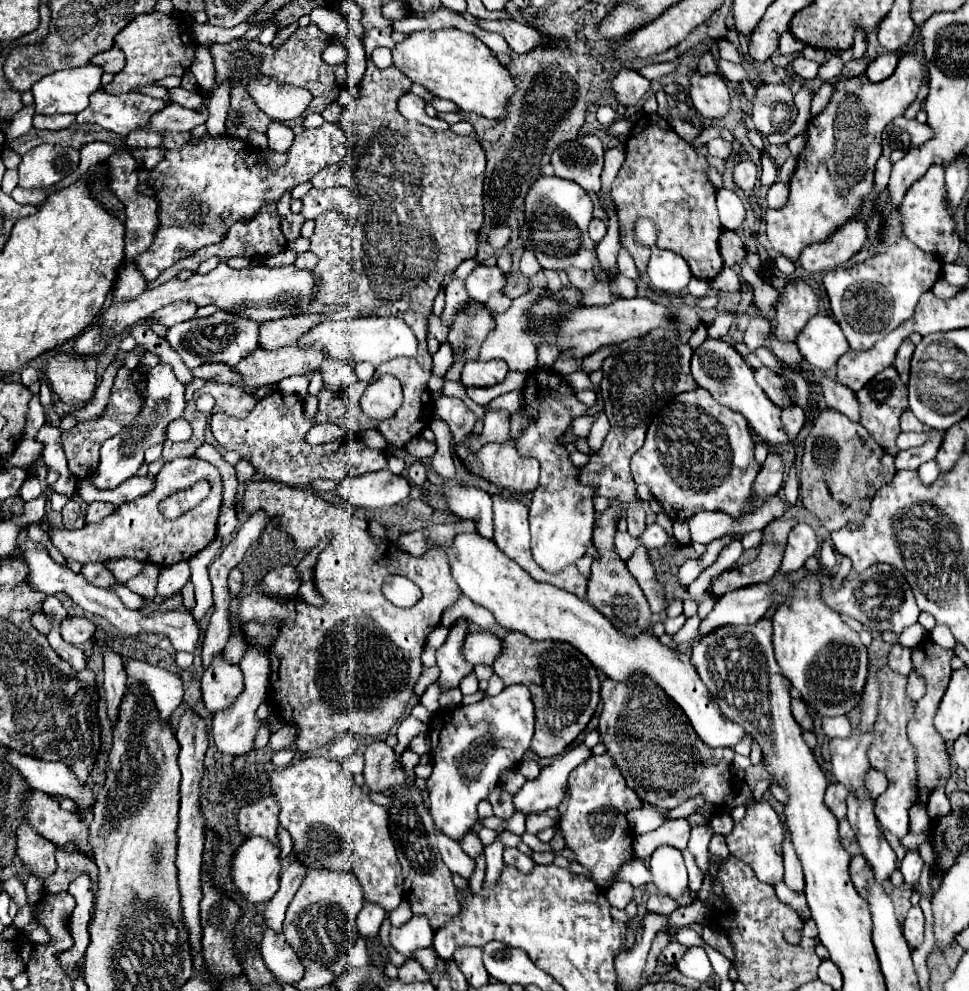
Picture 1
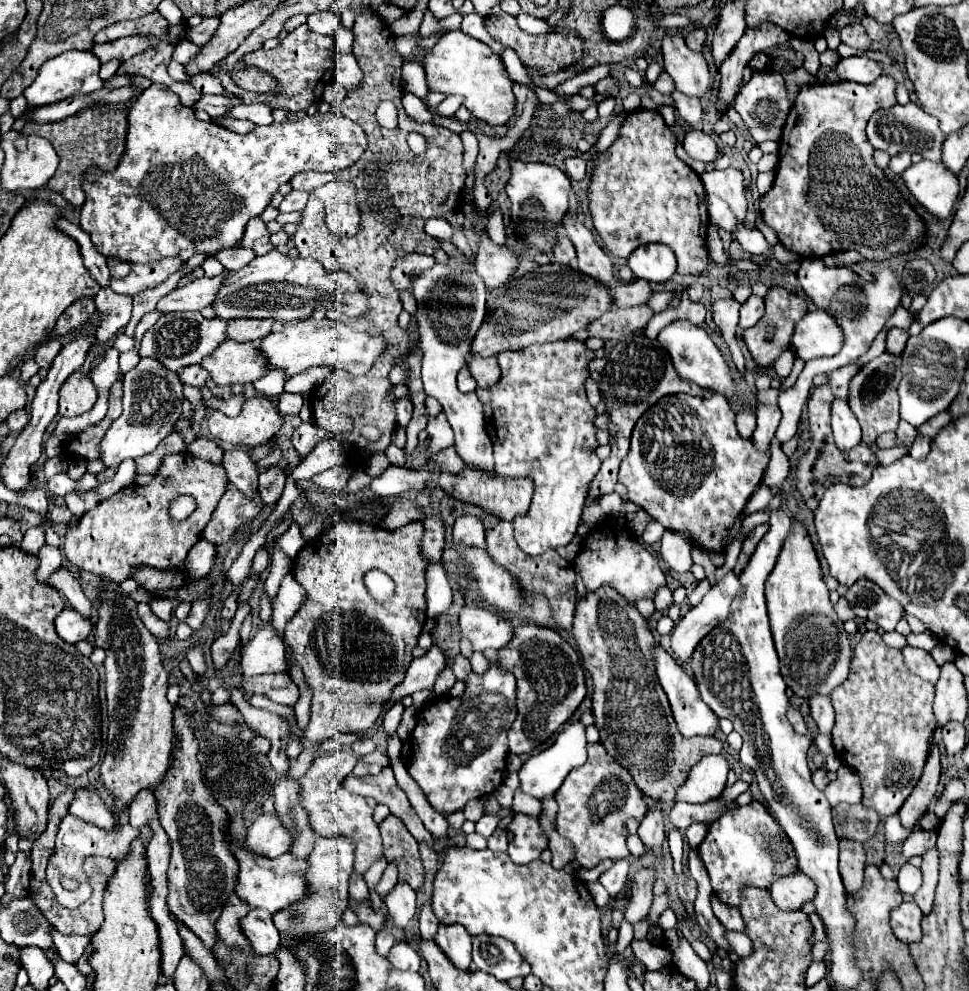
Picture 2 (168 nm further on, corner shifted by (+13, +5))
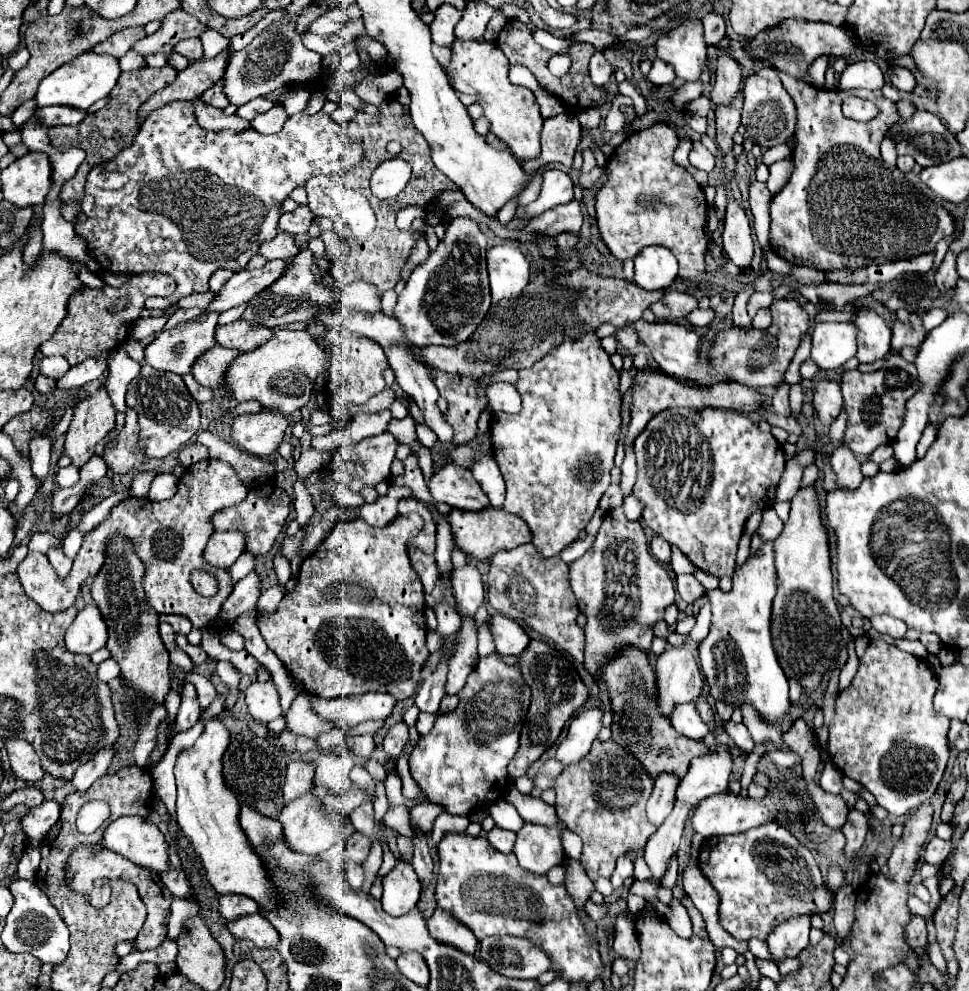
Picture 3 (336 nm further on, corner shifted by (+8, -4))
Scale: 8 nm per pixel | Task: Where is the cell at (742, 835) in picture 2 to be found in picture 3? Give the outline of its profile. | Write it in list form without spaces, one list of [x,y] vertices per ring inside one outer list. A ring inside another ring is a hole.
[[[776,822],[742,834],[704,840],[698,866],[720,894],[722,928],[736,940],[766,940],[776,924],[792,916],[826,914],[832,908],[834,896],[826,888],[812,850]]]

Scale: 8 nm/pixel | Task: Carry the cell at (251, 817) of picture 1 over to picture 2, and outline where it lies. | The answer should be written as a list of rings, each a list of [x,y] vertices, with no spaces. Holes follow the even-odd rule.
[[[305,749],[299,757],[289,759],[289,771],[287,771],[287,777],[289,777],[289,779],[301,779],[301,777],[307,773],[311,761],[313,761],[313,755],[311,755],[311,751],[307,751],[307,749]]]

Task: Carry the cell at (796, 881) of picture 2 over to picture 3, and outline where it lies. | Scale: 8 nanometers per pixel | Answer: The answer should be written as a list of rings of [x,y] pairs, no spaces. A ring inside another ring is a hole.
[[[796,916],[780,924],[768,936],[768,950],[774,962],[784,958],[796,958],[800,950],[808,946],[808,932],[810,932],[810,916]]]

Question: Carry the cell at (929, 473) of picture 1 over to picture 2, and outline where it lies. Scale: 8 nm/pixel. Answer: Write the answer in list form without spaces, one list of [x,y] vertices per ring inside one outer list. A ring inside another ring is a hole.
[[[927,437],[915,441],[913,447],[911,447],[911,453],[909,453],[909,455],[911,455],[913,459],[917,459],[917,461],[919,461],[919,459],[925,459],[925,457],[929,455],[929,449],[931,449],[931,443],[927,443],[927,441],[929,441]]]

